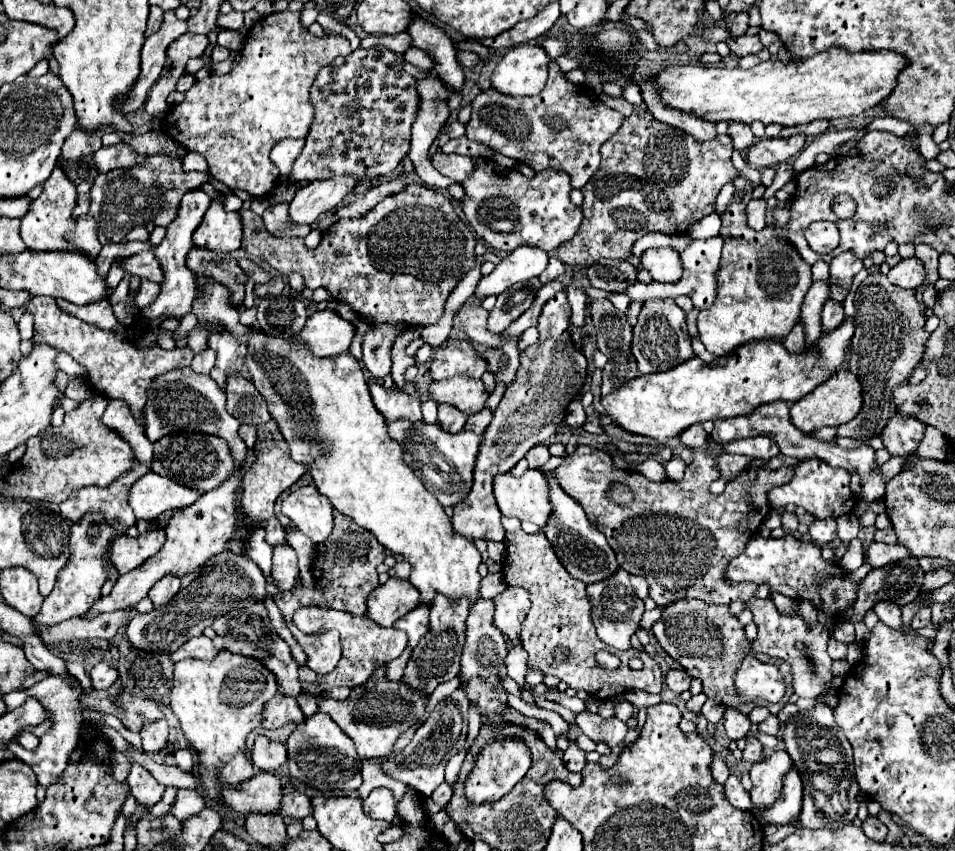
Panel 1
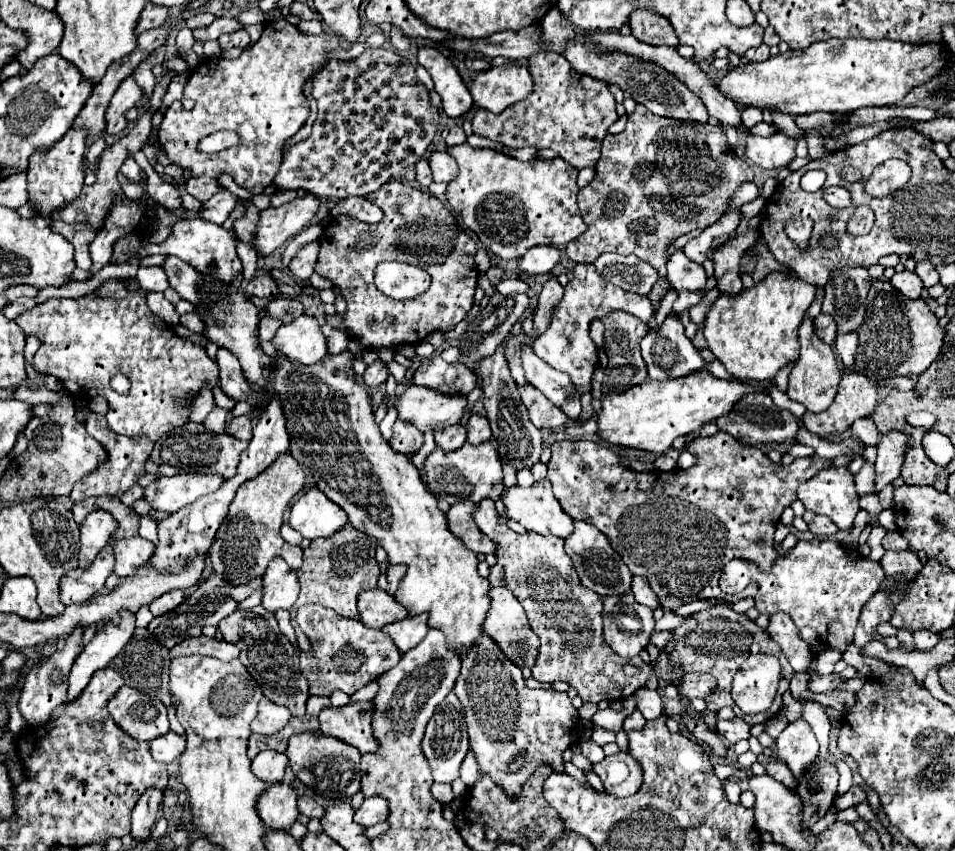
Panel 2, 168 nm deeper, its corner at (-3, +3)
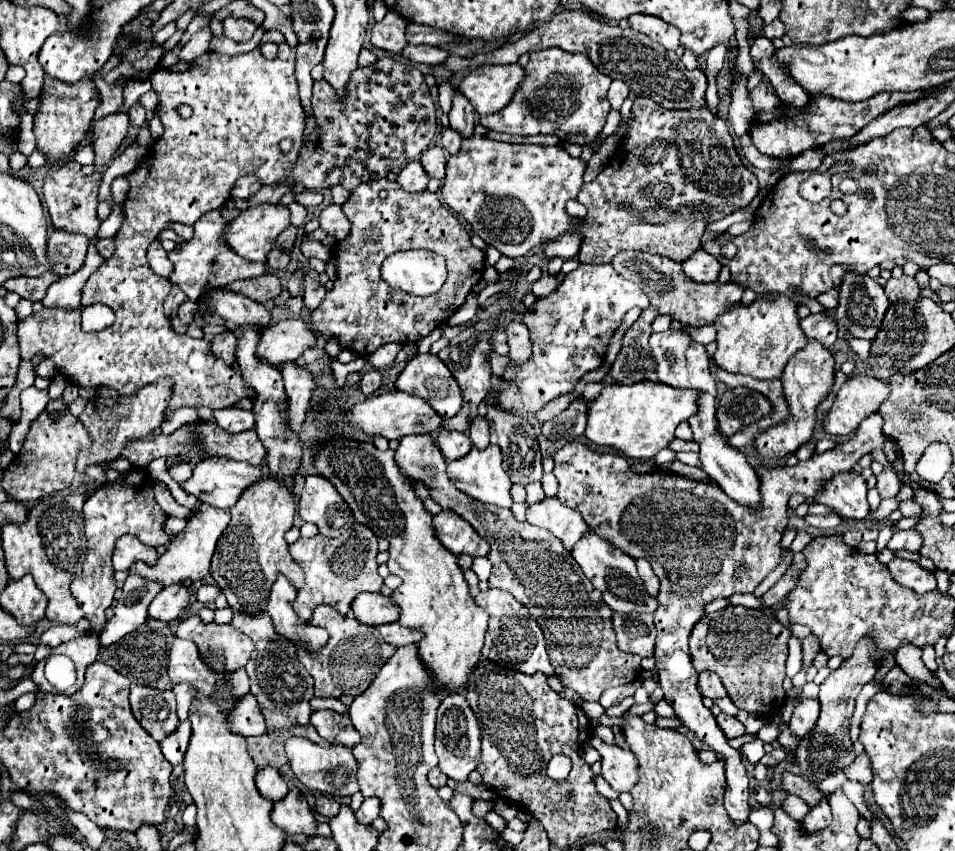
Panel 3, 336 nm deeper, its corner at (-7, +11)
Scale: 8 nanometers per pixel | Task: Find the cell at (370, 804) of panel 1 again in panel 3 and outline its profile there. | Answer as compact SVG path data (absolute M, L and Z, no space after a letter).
M369 797L363 801L363 805L359 807L359 811L355 813L357 821L363 823L363 825L371 825L377 817L379 817L379 799L375 797Z

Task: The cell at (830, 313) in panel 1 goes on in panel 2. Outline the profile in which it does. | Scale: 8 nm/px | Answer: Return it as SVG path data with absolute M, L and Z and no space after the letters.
M819 313L815 317L815 333L827 341L829 345L835 341L835 335L837 335L837 329L835 329L835 319L833 317L827 317L827 313Z

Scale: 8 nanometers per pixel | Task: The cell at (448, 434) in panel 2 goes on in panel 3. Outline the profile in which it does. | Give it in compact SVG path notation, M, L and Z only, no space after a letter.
M441 431L437 445L447 461L455 461L459 457L465 457L473 449L471 439L463 433L455 433L455 431Z

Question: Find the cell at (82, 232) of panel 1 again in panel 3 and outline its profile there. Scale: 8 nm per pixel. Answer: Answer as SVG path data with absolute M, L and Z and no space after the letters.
M53 231L47 241L47 255L51 257L51 273L65 277L83 267L89 239L65 231Z

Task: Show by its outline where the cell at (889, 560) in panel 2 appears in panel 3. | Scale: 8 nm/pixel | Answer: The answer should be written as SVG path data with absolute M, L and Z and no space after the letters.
M891 559L891 563L887 565L891 577L907 587L907 589L913 589L915 593L929 593L929 591L935 591L937 587L937 581L935 581L935 575L931 571L925 571L921 569L915 561L905 561L905 559Z

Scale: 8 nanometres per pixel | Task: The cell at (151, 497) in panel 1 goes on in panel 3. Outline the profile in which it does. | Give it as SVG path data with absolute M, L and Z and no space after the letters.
M213 457L213 459L205 459L193 467L193 475L187 483L183 483L183 489L187 493L195 495L199 499L199 503L209 503L209 505L215 505L221 509L229 509L235 505L235 501L241 497L241 493L245 489L249 489L251 485L255 485L261 479L263 479L261 469L249 465L247 461L231 461L225 457Z

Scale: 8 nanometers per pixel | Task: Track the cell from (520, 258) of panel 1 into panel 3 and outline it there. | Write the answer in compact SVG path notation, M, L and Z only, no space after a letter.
M565 233L563 237L547 243L545 253L547 257L561 257L561 259L573 259L579 253L581 245L581 235L579 233Z

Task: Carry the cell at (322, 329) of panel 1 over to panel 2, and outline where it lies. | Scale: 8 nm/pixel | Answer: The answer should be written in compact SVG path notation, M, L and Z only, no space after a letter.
M301 315L293 323L281 325L273 343L279 355L303 365L313 365L327 355L327 337L323 335L317 317L311 315Z

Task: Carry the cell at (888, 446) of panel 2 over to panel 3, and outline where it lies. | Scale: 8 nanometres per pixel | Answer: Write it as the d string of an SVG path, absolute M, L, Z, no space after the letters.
M887 467L879 477L877 477L877 489L879 489L879 495L885 499L885 497L895 497L901 489L901 483L897 479L897 475Z

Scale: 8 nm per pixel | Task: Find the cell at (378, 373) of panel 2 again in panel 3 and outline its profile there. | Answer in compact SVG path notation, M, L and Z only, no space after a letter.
M371 369L369 373L363 375L363 379L361 379L361 391L365 393L365 397L371 397L371 395L375 395L379 391L381 379L383 377L381 377L381 373L377 369Z

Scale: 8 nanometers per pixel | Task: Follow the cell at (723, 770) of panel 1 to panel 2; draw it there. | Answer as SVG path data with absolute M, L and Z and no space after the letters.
M725 779L725 781L723 781L723 789L725 789L725 793L727 793L727 799L729 799L731 803L739 803L741 789L739 789L739 785L737 785L735 781L731 781L731 779Z

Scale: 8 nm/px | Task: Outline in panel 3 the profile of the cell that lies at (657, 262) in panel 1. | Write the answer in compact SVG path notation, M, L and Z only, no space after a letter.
M699 249L697 253L693 253L681 265L683 265L683 273L689 279L693 279L695 283L711 283L711 281L717 281L719 271L721 271L721 263L713 255L709 255L707 251L703 251L703 249Z

